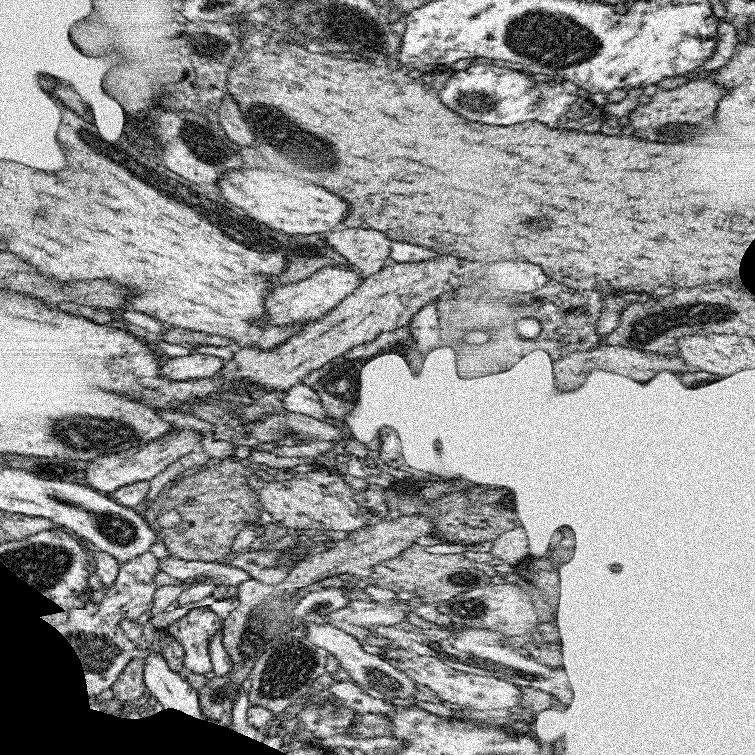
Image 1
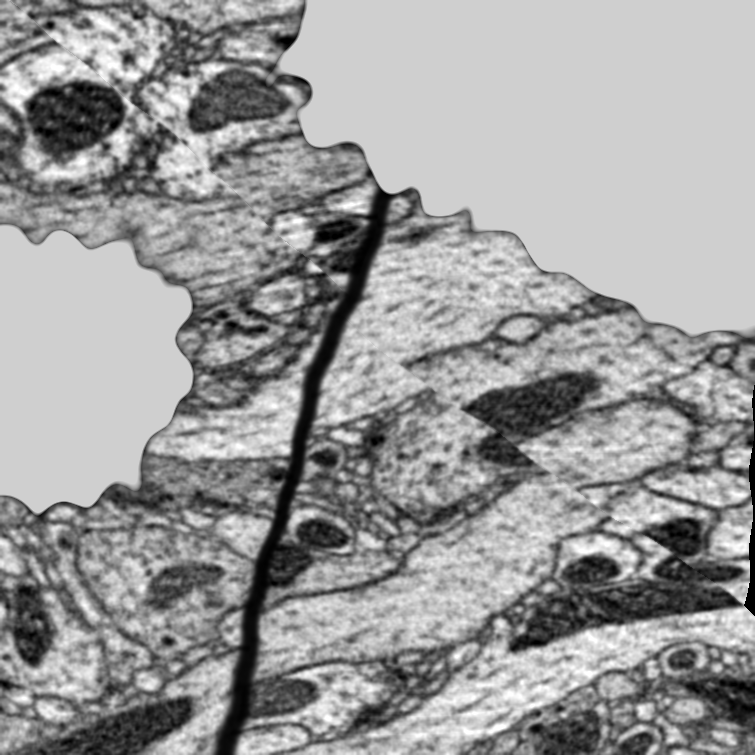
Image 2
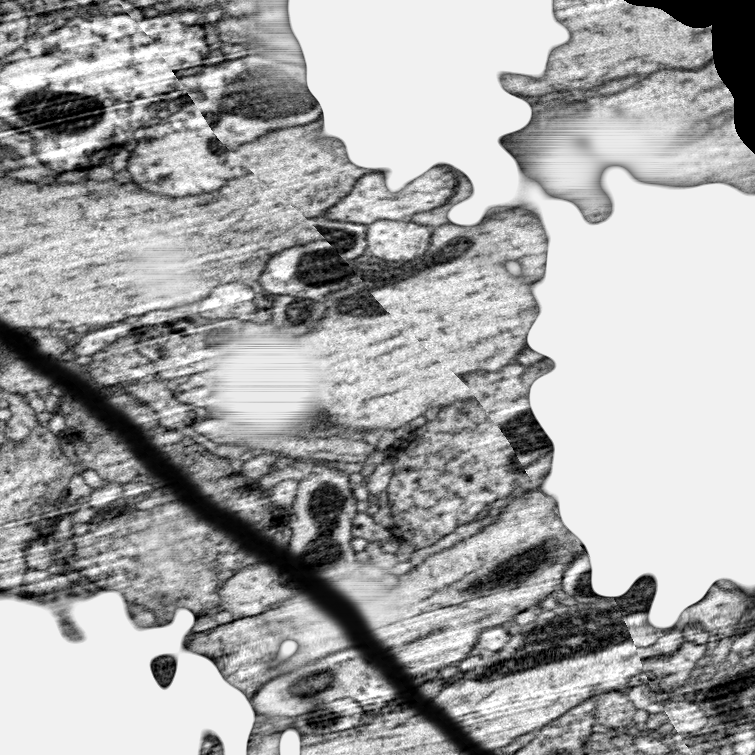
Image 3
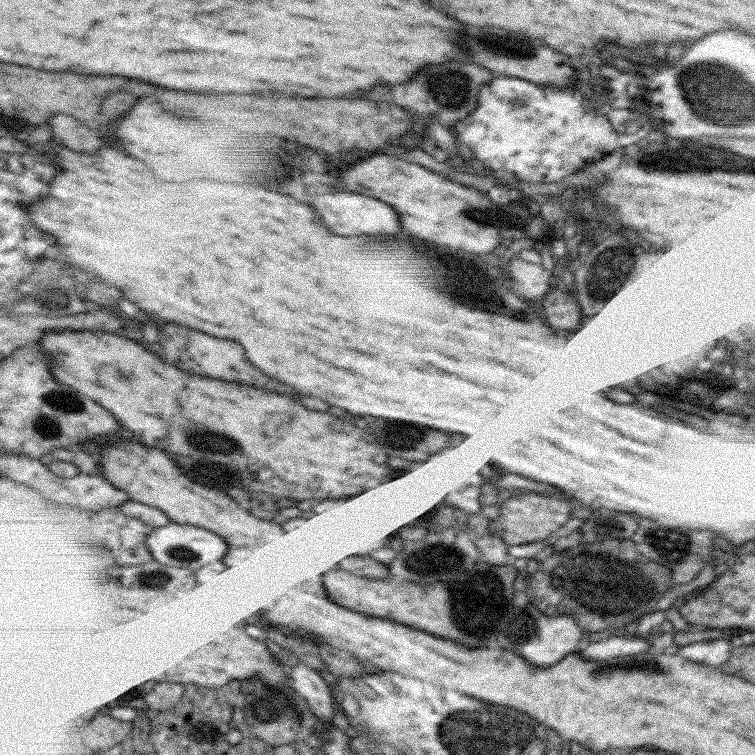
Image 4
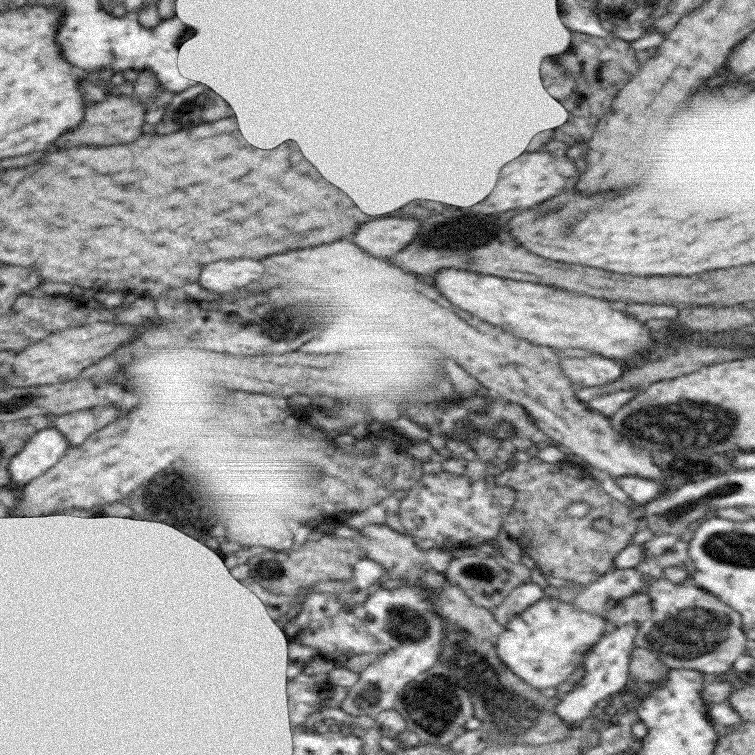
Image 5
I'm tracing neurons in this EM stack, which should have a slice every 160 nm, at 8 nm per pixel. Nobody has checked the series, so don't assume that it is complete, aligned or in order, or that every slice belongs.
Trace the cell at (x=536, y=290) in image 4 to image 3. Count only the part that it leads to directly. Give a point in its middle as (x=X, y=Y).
(x=230, y=302)

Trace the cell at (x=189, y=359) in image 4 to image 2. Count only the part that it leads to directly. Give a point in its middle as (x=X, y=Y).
(x=520, y=329)

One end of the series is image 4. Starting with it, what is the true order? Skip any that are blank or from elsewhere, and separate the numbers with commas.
4, 2, 3, 1, 5

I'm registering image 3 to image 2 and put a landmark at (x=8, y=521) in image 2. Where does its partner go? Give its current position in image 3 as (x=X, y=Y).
(x=22, y=510)

